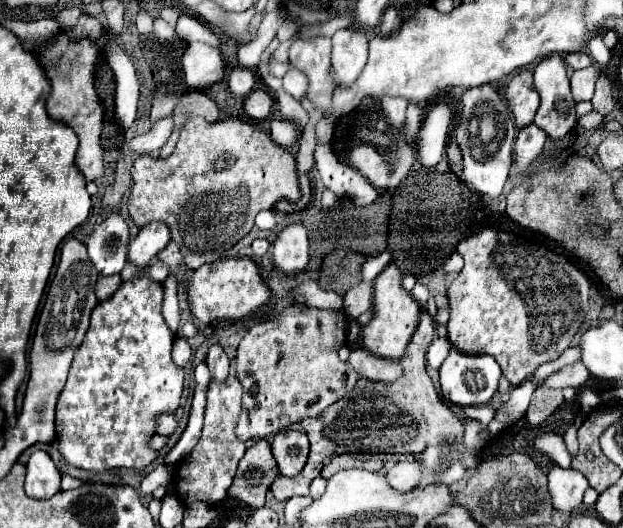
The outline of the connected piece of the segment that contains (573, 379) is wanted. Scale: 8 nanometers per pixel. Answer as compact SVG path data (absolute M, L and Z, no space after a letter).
M575 361L573 365L567 365L563 369L559 369L557 373L549 375L545 379L543 385L547 387L557 387L557 389L563 389L563 387L583 387L585 383L589 383L593 379L593 375L589 375L585 363L581 361Z

